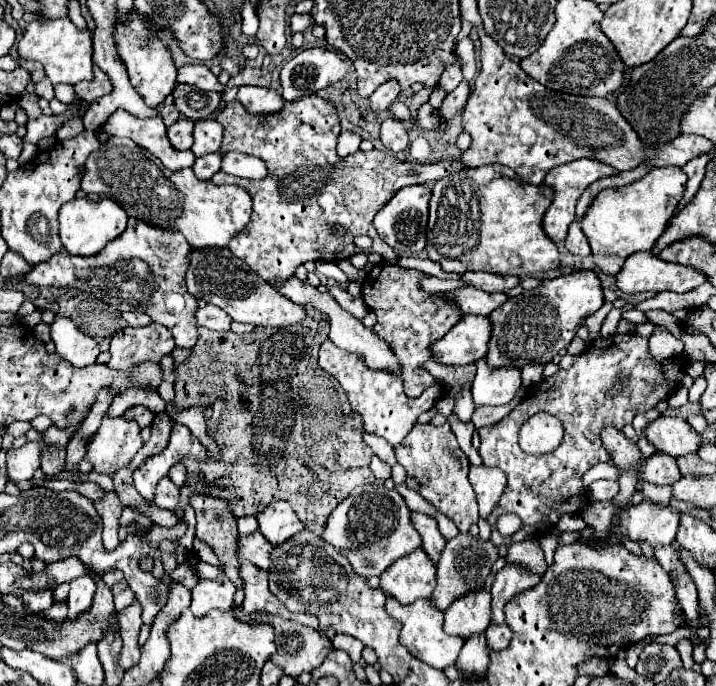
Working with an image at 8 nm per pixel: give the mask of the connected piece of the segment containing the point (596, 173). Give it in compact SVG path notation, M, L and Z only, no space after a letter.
M578 159L578 161L566 163L566 165L554 167L554 169L546 175L546 179L544 179L544 185L548 185L548 187L554 189L554 201L552 201L550 209L548 209L546 215L544 215L544 231L546 231L546 235L548 235L552 241L562 241L562 239L566 239L568 225L576 219L574 207L576 207L576 201L578 201L578 197L582 195L582 191L584 191L590 183L594 183L594 181L598 181L598 179L602 179L602 177L616 175L616 173L618 173L618 171L616 171L614 167L610 167L610 165L602 163L602 161L596 161L596 159Z

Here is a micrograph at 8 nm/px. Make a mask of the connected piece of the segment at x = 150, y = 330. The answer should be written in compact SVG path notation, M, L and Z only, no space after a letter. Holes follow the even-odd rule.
M150 323L146 327L124 327L114 333L110 341L110 369L129 370L145 361L160 362L176 347L170 331L160 327L158 323ZM118 333L128 333L118 337Z

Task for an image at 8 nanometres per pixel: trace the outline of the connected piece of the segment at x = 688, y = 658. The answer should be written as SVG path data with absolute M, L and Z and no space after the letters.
M682 639L678 642L676 648L680 653L683 667L685 669L691 669L695 663L692 657L693 645L691 644L691 642L689 640Z

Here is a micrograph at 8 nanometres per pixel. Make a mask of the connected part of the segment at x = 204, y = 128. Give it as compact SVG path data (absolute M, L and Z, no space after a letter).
M202 119L194 123L194 145L192 153L196 157L214 153L222 143L222 127L214 119Z

